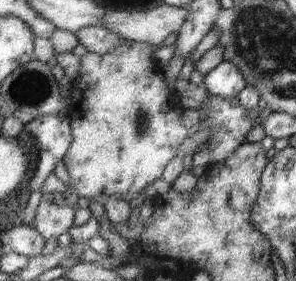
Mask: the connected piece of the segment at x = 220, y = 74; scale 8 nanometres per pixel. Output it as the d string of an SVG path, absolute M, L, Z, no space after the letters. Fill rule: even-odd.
M223 61L205 75L203 85L207 93L226 99L237 96L246 87L246 82L233 63Z

